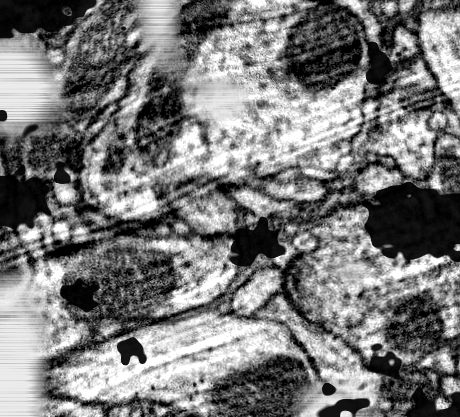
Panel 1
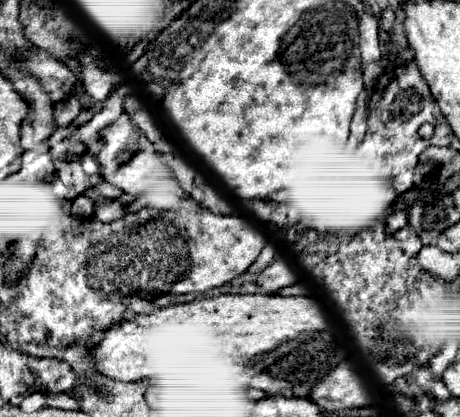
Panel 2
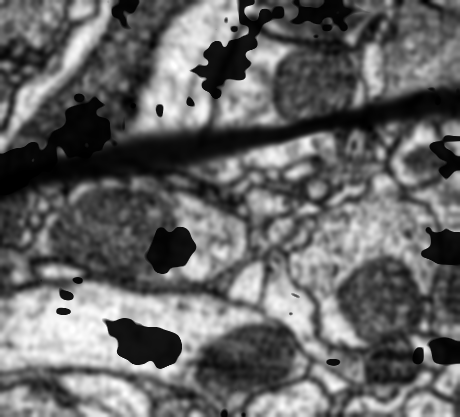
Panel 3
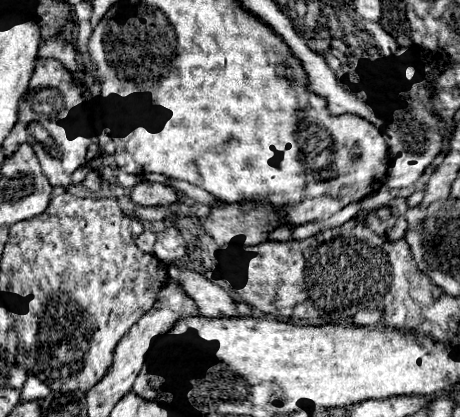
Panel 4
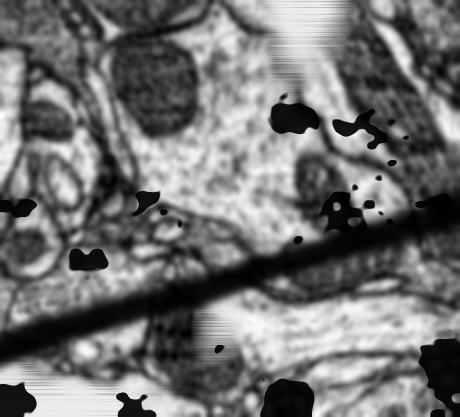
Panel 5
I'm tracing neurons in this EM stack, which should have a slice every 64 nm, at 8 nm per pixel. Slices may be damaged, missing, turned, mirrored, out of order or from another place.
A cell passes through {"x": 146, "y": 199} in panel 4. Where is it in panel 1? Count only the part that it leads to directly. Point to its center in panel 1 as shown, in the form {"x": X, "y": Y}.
{"x": 303, "y": 190}

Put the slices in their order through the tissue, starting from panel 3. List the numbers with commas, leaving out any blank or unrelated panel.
3, 5, 4, 1, 2

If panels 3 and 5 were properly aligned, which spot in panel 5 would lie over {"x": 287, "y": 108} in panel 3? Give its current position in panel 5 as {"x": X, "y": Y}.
{"x": 189, "y": 116}

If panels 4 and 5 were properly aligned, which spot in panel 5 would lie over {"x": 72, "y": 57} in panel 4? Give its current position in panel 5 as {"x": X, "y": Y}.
{"x": 76, "y": 80}

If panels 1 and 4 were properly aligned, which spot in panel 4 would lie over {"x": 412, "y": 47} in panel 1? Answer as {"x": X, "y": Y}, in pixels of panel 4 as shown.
{"x": 52, "y": 43}

